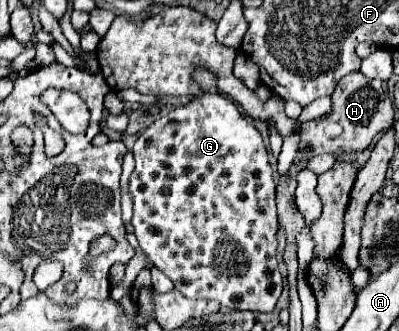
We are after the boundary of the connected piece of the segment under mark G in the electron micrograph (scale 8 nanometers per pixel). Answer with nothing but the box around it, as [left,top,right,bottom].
[129,66,283,312]

